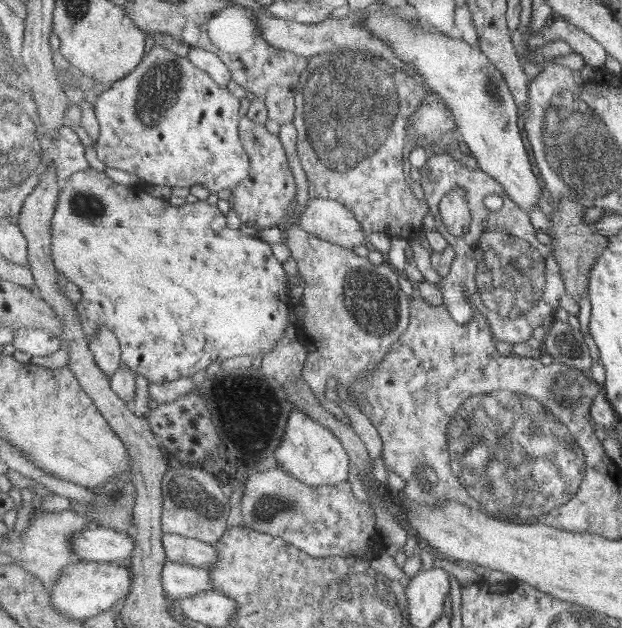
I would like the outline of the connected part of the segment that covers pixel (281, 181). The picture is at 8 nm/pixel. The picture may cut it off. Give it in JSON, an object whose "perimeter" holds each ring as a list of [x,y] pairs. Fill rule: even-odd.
{"perimeter":[[[248,115],[241,117],[239,133],[250,157],[252,170],[242,183],[232,189],[228,202],[241,222],[260,231],[269,228],[273,220],[279,221],[286,217],[297,197],[297,181],[278,135],[270,133],[265,125],[252,121]]]}

